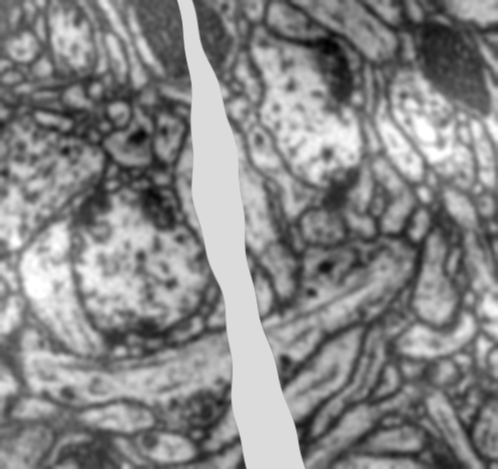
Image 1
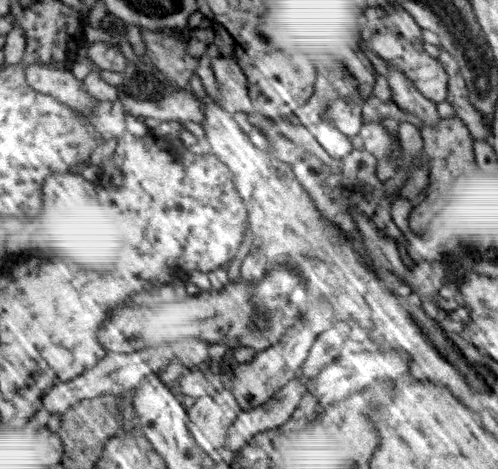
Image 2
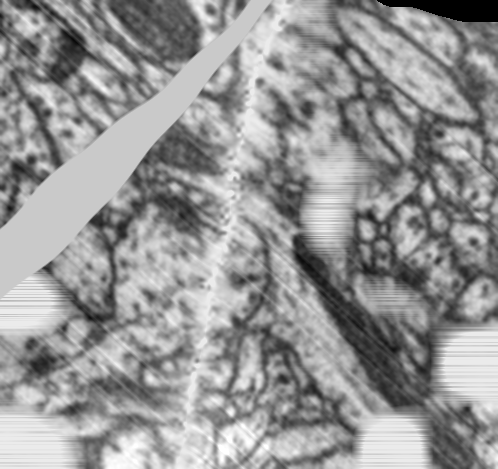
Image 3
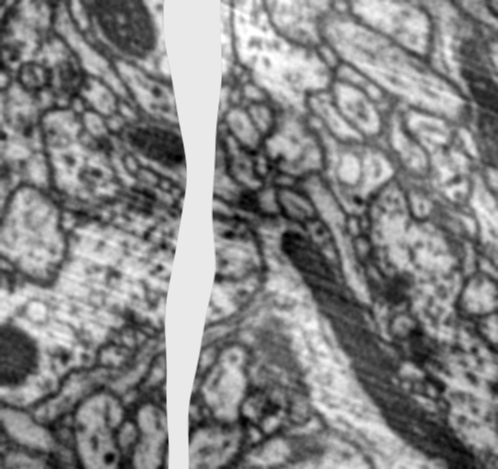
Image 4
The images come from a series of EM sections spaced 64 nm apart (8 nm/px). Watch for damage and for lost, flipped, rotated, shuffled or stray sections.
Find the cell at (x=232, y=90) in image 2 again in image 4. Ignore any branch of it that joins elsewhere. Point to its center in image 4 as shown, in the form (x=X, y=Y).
(x=240, y=125)

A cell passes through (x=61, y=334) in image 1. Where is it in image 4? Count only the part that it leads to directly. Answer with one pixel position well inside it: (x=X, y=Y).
(x=29, y=236)

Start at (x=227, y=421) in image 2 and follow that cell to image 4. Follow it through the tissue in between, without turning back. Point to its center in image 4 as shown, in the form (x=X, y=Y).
(x=149, y=456)

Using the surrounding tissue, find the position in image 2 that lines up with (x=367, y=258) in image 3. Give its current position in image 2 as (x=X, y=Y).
(x=345, y=175)

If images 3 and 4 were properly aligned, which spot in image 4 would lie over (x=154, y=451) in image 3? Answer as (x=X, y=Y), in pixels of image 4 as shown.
(x=114, y=426)

